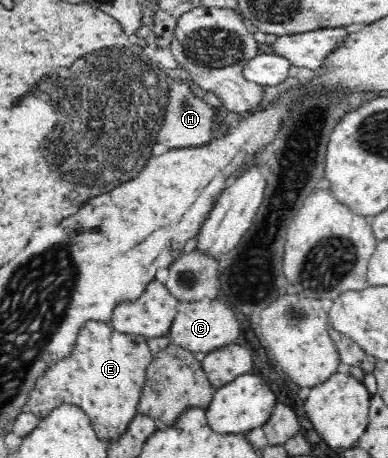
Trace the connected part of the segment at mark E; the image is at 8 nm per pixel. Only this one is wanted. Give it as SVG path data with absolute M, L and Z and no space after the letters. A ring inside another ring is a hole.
M89 321L81 331L81 341L65 365L57 365L49 377L41 379L37 393L29 397L29 412L45 419L55 407L67 403L81 407L89 415L95 433L103 441L117 441L137 415L137 405L145 385L146 370L153 357L146 338L129 336L112 329L109 323Z

